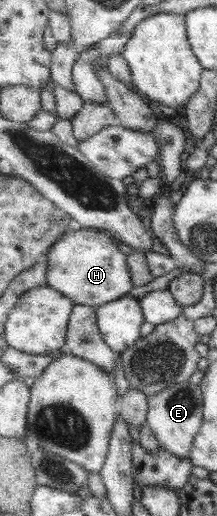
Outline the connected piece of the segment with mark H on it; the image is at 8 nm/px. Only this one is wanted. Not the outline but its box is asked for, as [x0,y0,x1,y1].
[48,227,136,309]

